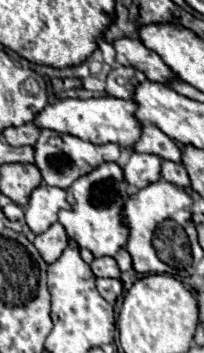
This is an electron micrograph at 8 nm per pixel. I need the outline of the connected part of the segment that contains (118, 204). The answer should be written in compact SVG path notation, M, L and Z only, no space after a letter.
M116 162L100 164L100 168L94 168L92 172L88 172L88 176L80 176L80 180L76 180L76 184L72 184L72 188L68 188L66 192L70 210L60 210L58 214L58 222L64 226L66 234L74 238L80 248L88 248L94 258L114 256L122 272L130 270L132 258L124 250L128 240L128 226L122 222L122 208L124 200L130 196L130 186L124 180L122 168Z

